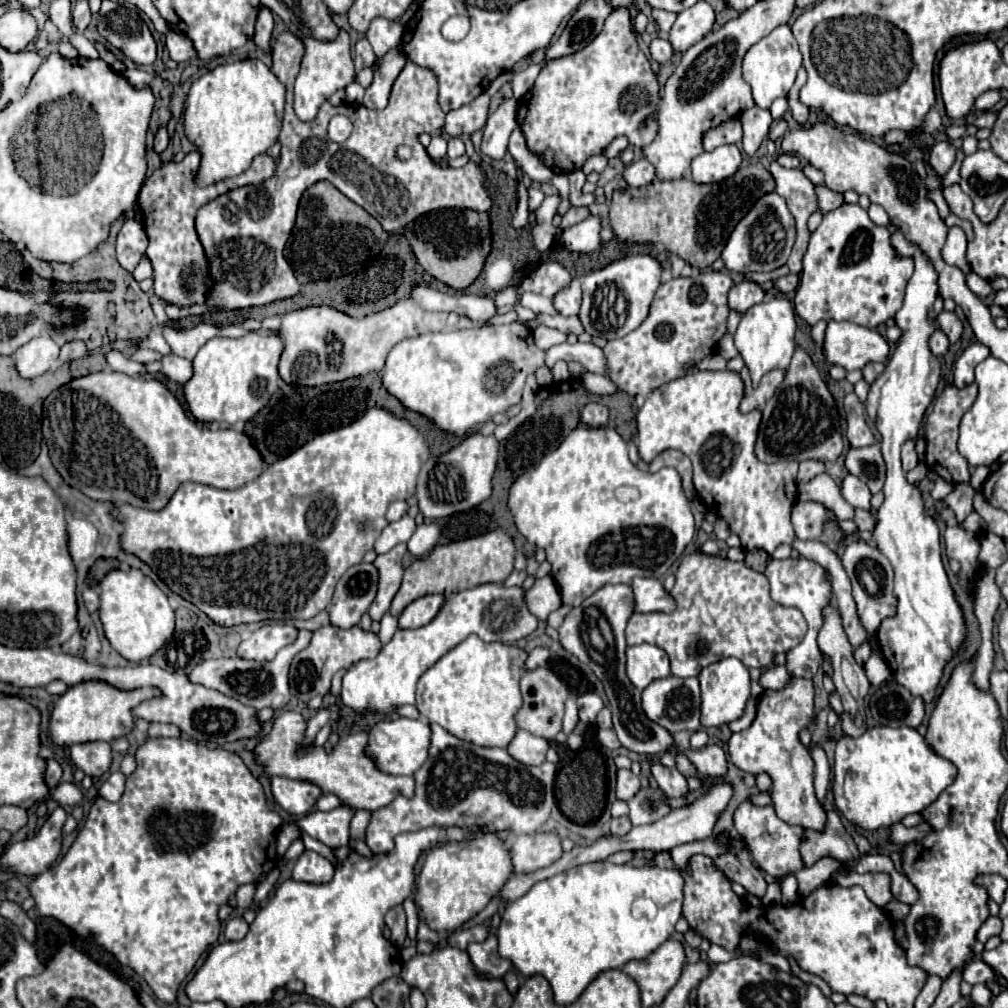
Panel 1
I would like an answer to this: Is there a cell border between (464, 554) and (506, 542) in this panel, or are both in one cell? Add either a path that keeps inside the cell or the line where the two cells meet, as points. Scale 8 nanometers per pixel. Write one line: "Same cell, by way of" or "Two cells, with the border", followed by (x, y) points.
Same cell, by way of (487, 539)

